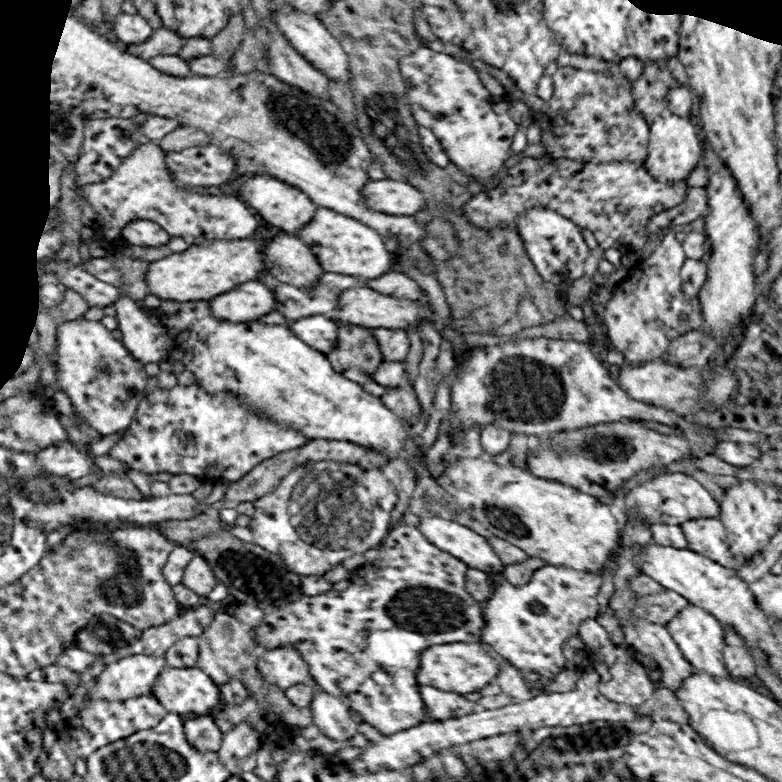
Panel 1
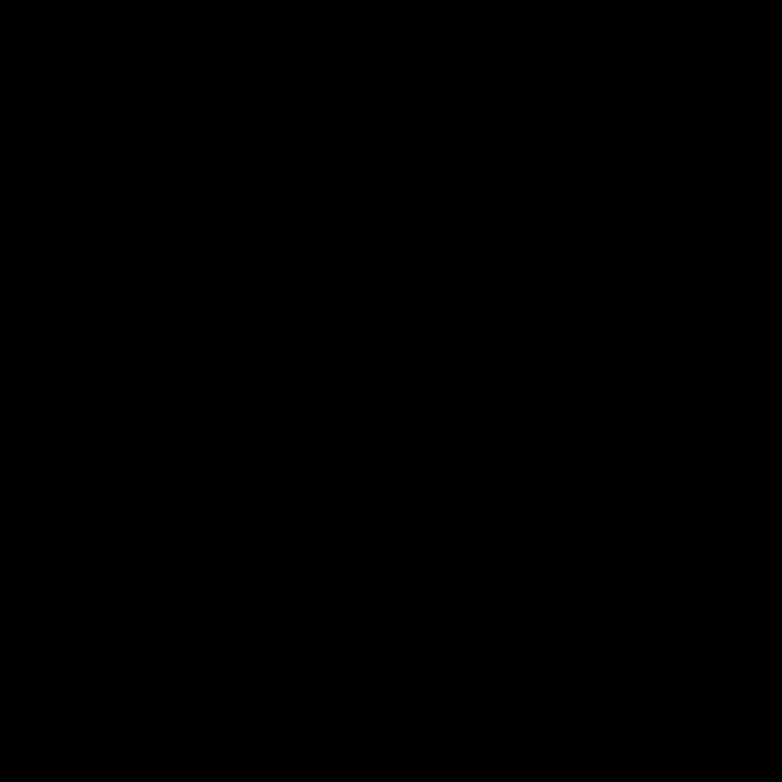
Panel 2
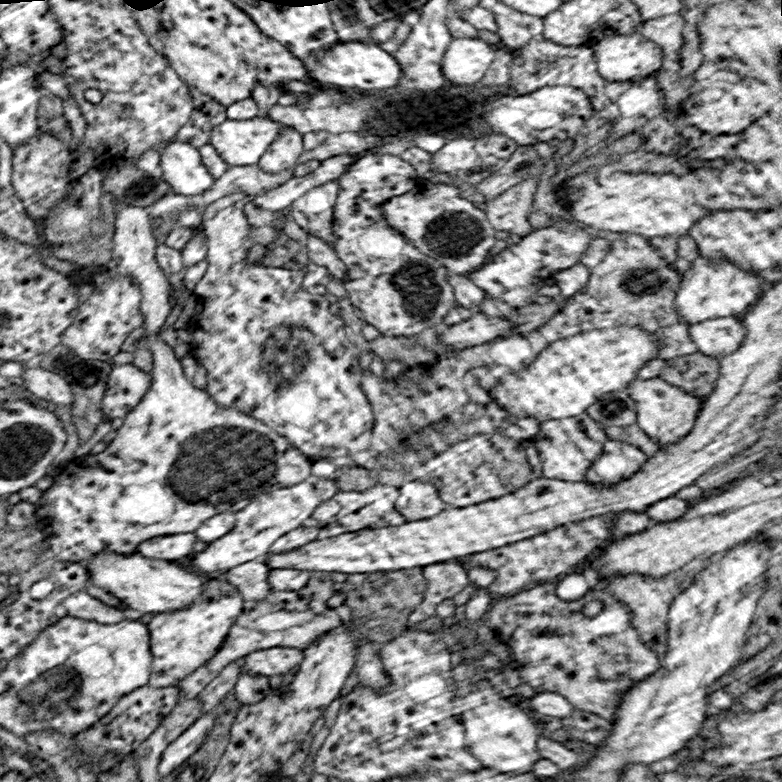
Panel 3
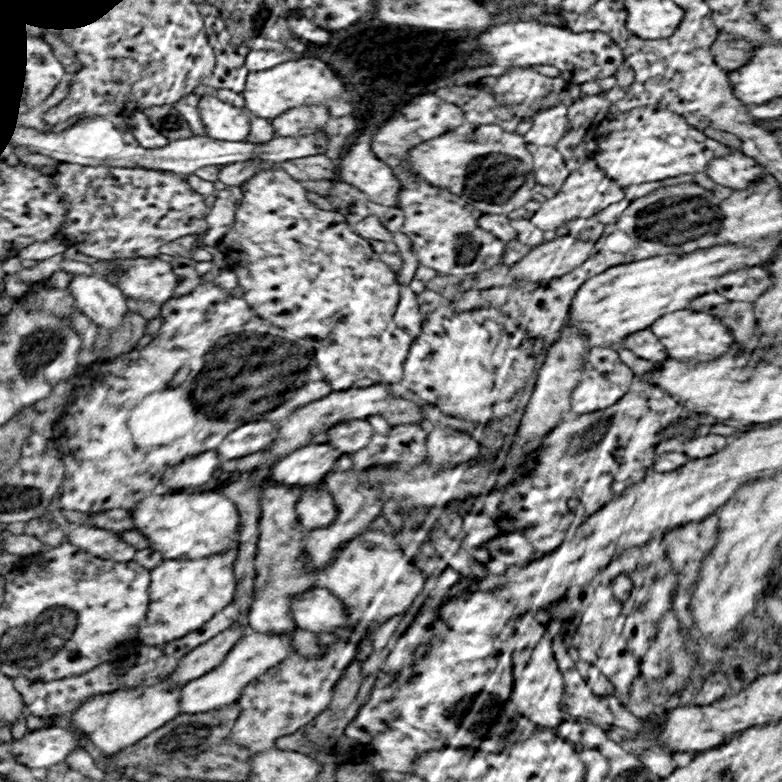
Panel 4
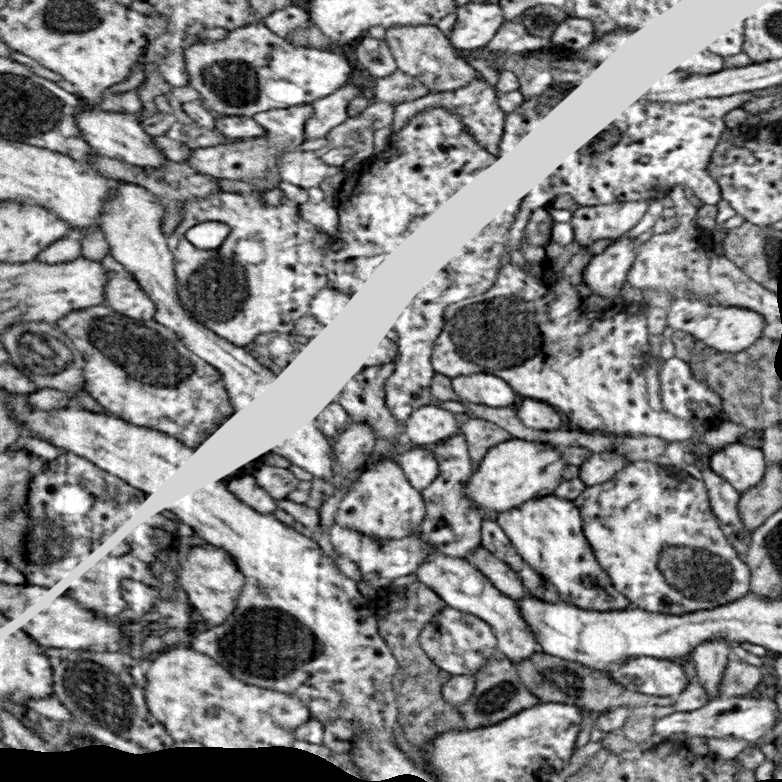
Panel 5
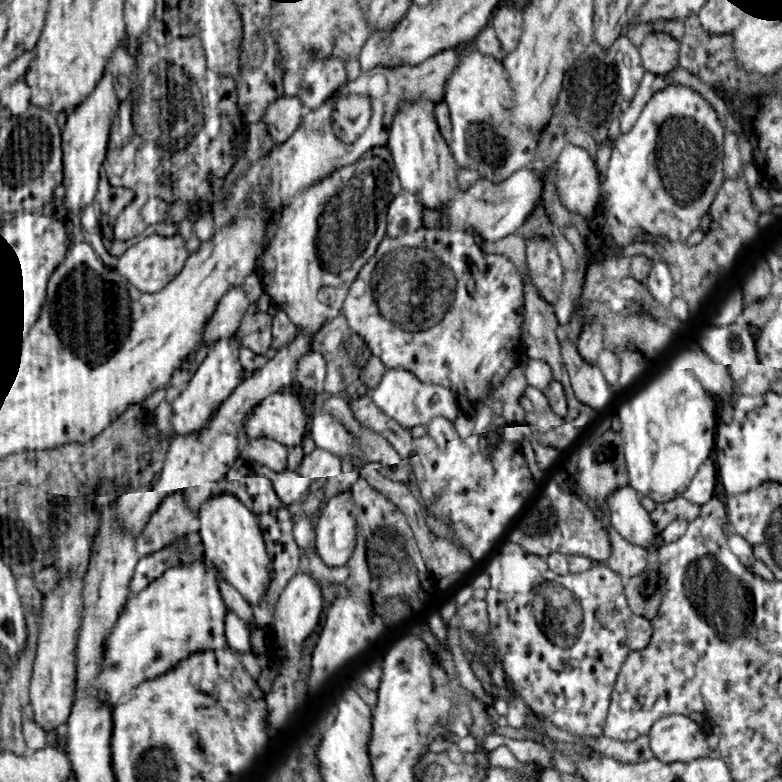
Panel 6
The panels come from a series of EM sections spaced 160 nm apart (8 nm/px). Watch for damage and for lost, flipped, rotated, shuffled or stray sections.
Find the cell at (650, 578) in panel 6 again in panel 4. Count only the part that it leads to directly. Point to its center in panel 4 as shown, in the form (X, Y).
(170, 123)

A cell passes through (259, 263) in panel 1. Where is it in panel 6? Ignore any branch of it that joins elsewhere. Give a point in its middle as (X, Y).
(229, 531)

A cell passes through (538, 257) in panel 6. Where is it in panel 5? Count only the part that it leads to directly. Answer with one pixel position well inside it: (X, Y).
(255, 158)

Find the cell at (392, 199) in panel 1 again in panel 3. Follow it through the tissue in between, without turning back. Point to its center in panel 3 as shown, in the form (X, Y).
(279, 660)

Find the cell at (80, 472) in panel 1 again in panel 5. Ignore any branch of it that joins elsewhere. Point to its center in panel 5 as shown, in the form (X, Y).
(604, 274)

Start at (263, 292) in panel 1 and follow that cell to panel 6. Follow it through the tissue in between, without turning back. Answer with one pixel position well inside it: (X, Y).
(298, 607)

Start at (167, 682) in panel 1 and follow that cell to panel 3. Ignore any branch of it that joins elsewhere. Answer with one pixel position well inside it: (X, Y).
(242, 143)

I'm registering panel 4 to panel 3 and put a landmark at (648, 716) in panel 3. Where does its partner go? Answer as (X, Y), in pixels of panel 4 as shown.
(651, 686)

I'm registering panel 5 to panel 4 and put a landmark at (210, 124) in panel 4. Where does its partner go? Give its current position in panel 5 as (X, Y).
(501, 27)

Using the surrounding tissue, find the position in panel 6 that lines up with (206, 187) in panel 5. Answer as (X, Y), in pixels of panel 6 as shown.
(518, 281)

